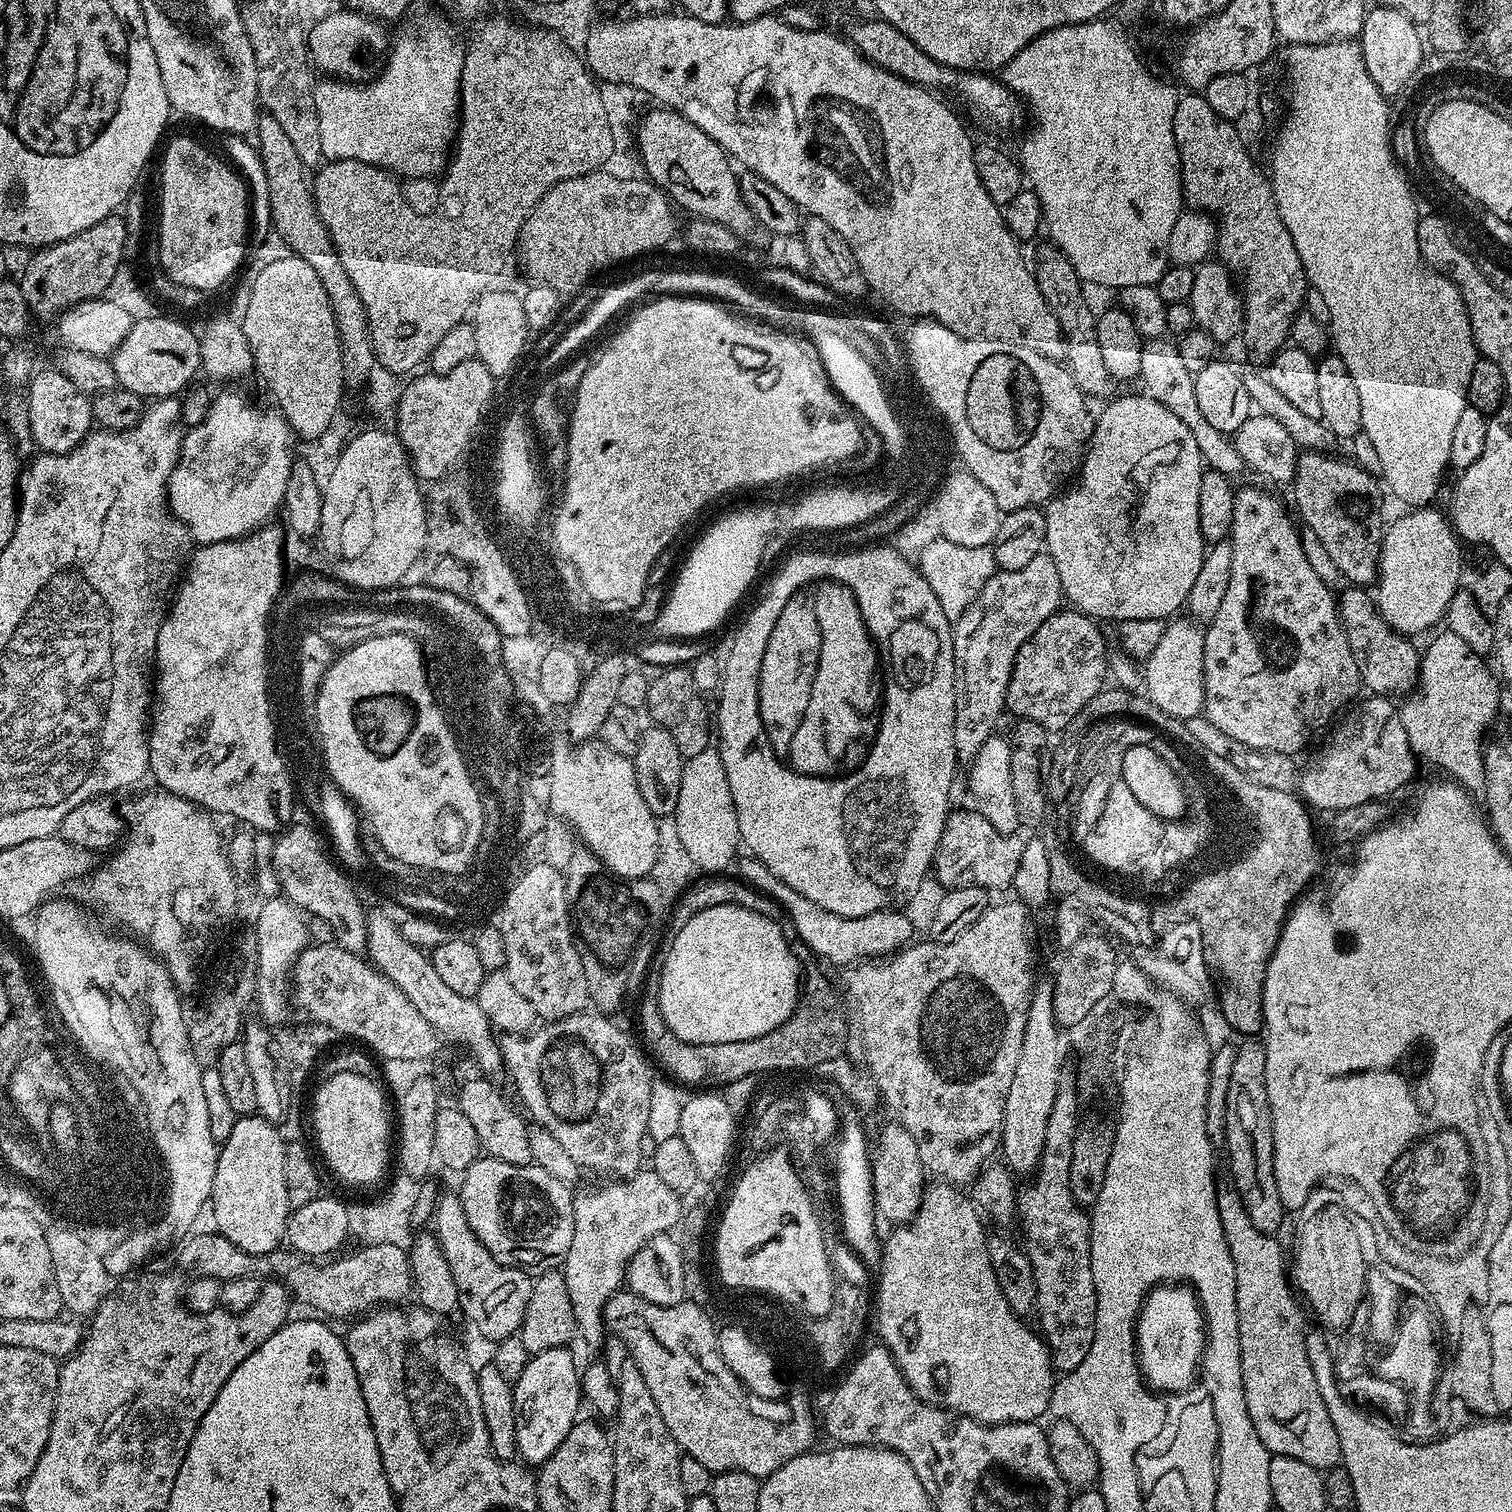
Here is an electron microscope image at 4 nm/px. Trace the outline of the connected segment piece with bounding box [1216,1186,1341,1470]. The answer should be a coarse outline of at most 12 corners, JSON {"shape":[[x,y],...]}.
{"shape":[[1217,1187],[1246,1410],[1272,1456],[1341,1463],[1285,1249]]}

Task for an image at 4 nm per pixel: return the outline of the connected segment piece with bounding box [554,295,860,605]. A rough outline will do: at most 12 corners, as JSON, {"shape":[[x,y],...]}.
{"shape":[[665,295],[587,365],[556,540],[608,605],[860,448],[803,339]]}

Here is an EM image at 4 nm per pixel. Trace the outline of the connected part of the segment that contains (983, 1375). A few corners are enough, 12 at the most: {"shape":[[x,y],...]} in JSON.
{"shape":[[932,1182],[882,1244],[879,1343],[979,1424],[1049,1411],[985,1221]]}

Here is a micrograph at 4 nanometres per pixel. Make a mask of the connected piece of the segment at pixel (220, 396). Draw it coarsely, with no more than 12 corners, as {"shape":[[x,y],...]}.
{"shape":[[220,392],[185,431],[171,515],[197,545],[281,511],[294,433]]}

